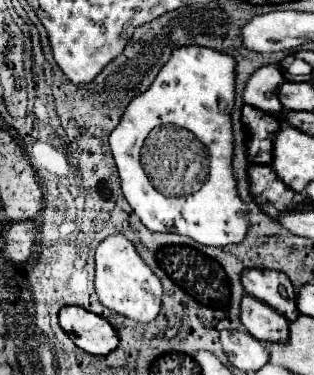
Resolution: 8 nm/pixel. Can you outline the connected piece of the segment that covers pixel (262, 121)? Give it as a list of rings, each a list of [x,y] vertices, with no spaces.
[[[244,106],[242,120],[250,130],[248,140],[248,160],[252,164],[272,164],[274,136],[280,130],[282,118],[258,110],[254,106]]]

